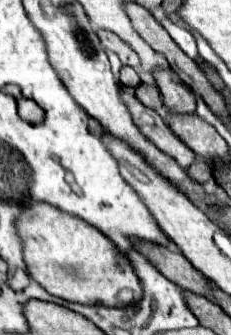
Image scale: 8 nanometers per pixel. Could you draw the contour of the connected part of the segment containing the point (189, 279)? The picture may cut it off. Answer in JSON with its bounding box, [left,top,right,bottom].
[141,242,213,300]

